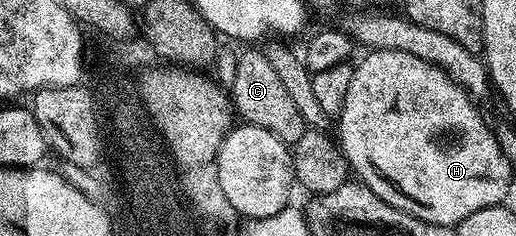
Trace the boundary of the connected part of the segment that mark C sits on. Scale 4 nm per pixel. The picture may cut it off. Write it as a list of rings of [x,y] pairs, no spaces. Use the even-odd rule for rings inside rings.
[[[249,47],[237,61],[237,70],[233,73],[233,89],[231,88],[232,108],[239,114],[240,120],[250,125],[258,125],[271,135],[286,143],[303,139],[307,128],[303,115],[295,107],[294,100],[287,95],[283,82],[276,74],[275,68],[268,61],[266,54],[257,47]]]

